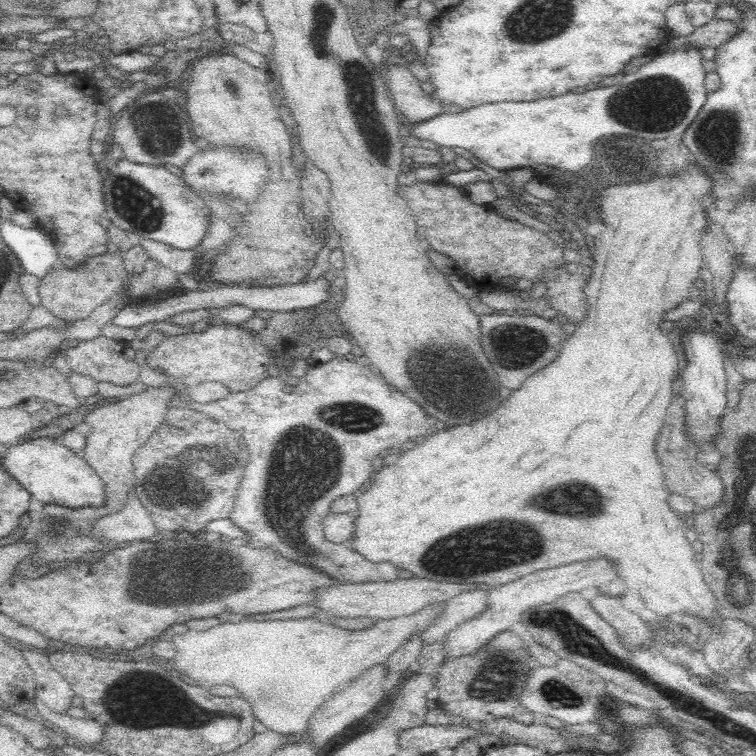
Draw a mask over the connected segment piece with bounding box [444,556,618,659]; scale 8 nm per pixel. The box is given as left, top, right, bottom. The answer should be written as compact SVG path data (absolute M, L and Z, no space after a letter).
M604 556L598 558L590 558L580 562L570 563L558 568L542 570L534 572L516 580L516 582L508 582L504 586L492 588L487 591L488 608L483 614L475 620L470 620L462 624L456 632L446 634L444 640L444 653L446 657L455 659L462 655L472 654L478 650L486 640L490 640L493 636L504 630L510 629L521 623L521 614L527 608L534 608L541 604L548 604L570 594L572 592L580 593L584 588L600 588L604 584L612 584L618 578L616 573L616 565L610 560L606 560Z

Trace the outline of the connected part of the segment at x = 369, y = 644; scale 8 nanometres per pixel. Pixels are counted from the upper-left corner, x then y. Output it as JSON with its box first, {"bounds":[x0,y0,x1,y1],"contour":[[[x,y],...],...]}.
{"bounds":[167,602,444,736],"contour":[[[444,602],[442,604],[436,604],[436,606],[426,606],[426,608],[422,608],[420,612],[417,614],[401,617],[391,620],[378,620],[377,624],[371,630],[364,631],[348,631],[339,627],[336,627],[331,623],[331,621],[326,620],[326,622],[330,622],[328,626],[324,626],[324,624],[320,624],[320,622],[316,622],[316,620],[264,620],[264,622],[238,622],[238,624],[230,624],[230,622],[224,622],[224,624],[220,624],[219,626],[214,626],[214,628],[210,628],[209,630],[204,630],[204,632],[199,632],[198,630],[186,630],[184,634],[174,634],[172,636],[171,643],[175,648],[175,654],[172,656],[168,662],[172,662],[172,664],[168,664],[167,667],[171,669],[177,675],[185,674],[191,680],[196,682],[196,686],[205,688],[210,694],[218,697],[240,697],[244,698],[246,702],[251,706],[252,714],[257,722],[261,722],[266,726],[267,730],[273,730],[277,732],[280,736],[292,736],[292,734],[308,734],[310,732],[310,727],[308,727],[308,722],[310,722],[310,718],[312,718],[312,714],[326,702],[330,696],[334,695],[338,690],[340,690],[341,686],[345,684],[351,683],[357,676],[365,671],[367,668],[374,666],[375,664],[386,663],[390,655],[399,647],[404,644],[404,641],[408,641],[410,636],[414,633],[423,633],[426,631],[430,624],[432,624],[432,620],[436,620],[436,616],[442,612],[442,608],[444,608]]]}

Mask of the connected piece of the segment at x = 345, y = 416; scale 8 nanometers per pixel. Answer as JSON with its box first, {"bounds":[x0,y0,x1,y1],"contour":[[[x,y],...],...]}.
{"bounds":[181,356,436,584],"contour":[[[336,356],[335,359],[326,363],[310,365],[307,373],[299,378],[297,385],[290,393],[286,393],[282,389],[284,386],[282,379],[269,376],[268,378],[264,378],[260,384],[250,390],[230,394],[230,396],[226,396],[226,398],[220,398],[220,400],[217,400],[216,402],[204,404],[204,406],[202,406],[202,404],[196,406],[194,402],[188,404],[188,402],[184,402],[186,398],[181,401],[187,408],[194,408],[194,410],[205,412],[206,414],[210,414],[212,418],[216,418],[216,420],[228,424],[228,428],[232,428],[232,430],[236,430],[238,434],[242,434],[242,440],[248,444],[250,458],[248,458],[248,464],[244,466],[246,472],[244,472],[242,484],[240,484],[240,488],[238,488],[236,504],[234,504],[234,510],[230,512],[229,518],[229,520],[232,521],[232,523],[234,523],[234,525],[236,525],[236,527],[238,527],[247,538],[249,538],[244,544],[248,544],[250,547],[258,547],[262,549],[268,548],[274,551],[274,553],[278,553],[278,557],[282,557],[282,559],[323,572],[325,576],[338,584],[394,582],[394,580],[400,578],[399,569],[392,566],[390,563],[368,562],[368,560],[364,559],[362,555],[354,552],[354,550],[350,548],[340,548],[340,544],[330,544],[330,542],[324,538],[322,527],[322,520],[328,516],[328,510],[330,510],[332,500],[334,500],[334,498],[339,498],[340,496],[348,495],[350,492],[354,492],[362,482],[368,480],[368,476],[370,476],[370,472],[372,472],[372,460],[374,460],[374,456],[380,454],[380,450],[386,450],[386,448],[398,448],[398,446],[402,446],[402,444],[408,442],[408,440],[414,440],[414,438],[418,438],[418,436],[424,436],[424,434],[428,434],[428,430],[436,424],[434,418],[430,418],[428,414],[424,414],[414,402],[410,402],[404,394],[396,392],[390,384],[386,384],[384,378],[378,378],[378,376],[380,375],[377,372],[370,370],[370,367],[367,368],[358,362],[345,359],[344,356]]]}

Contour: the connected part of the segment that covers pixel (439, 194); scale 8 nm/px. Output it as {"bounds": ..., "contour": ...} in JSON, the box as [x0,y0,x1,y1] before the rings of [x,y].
{"bounds":[399,182,567,291],"contour":[[[420,182],[412,186],[401,186],[399,195],[406,201],[409,210],[417,220],[417,234],[428,247],[442,252],[454,261],[454,272],[478,291],[490,291],[500,288],[500,282],[506,278],[544,281],[546,268],[563,268],[567,263],[564,249],[559,247],[550,236],[542,231],[528,227],[520,221],[502,217],[491,203],[476,204],[464,194],[461,187],[446,182]]]}

